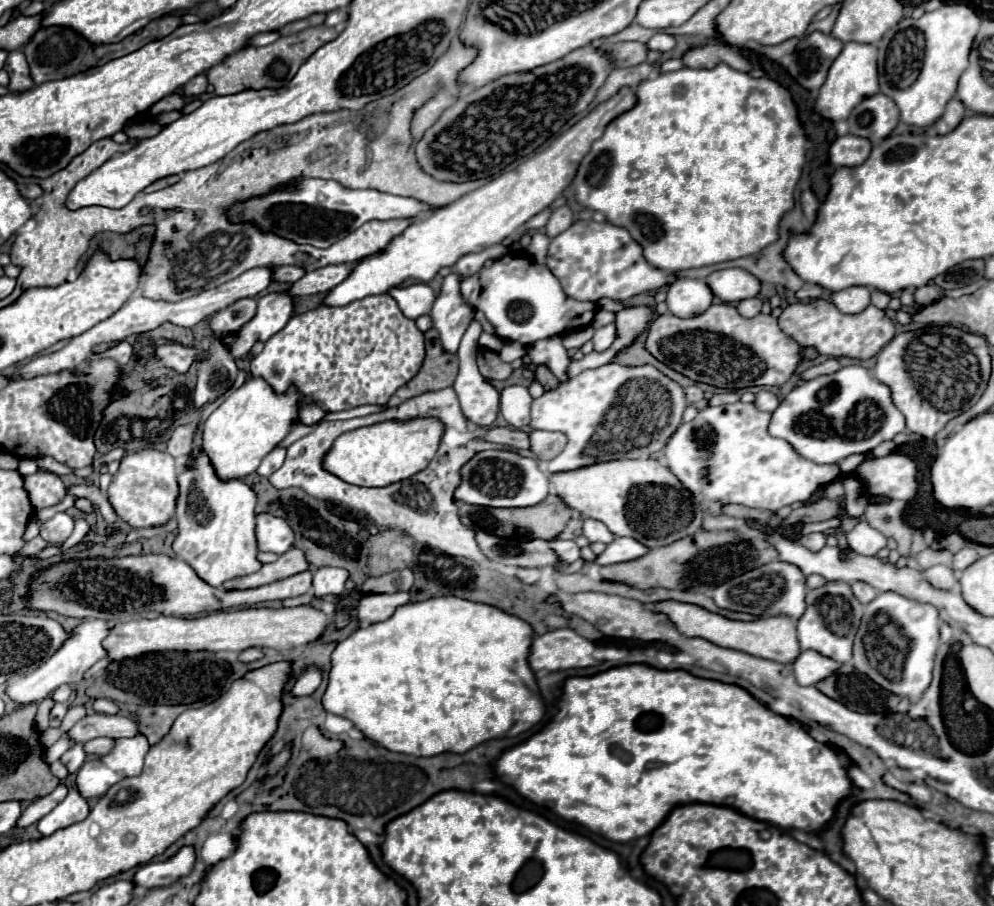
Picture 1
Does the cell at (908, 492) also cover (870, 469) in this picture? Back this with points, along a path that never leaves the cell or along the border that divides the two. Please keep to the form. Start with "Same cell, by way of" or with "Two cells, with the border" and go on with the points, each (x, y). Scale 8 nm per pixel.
Same cell, by way of (889, 478)

